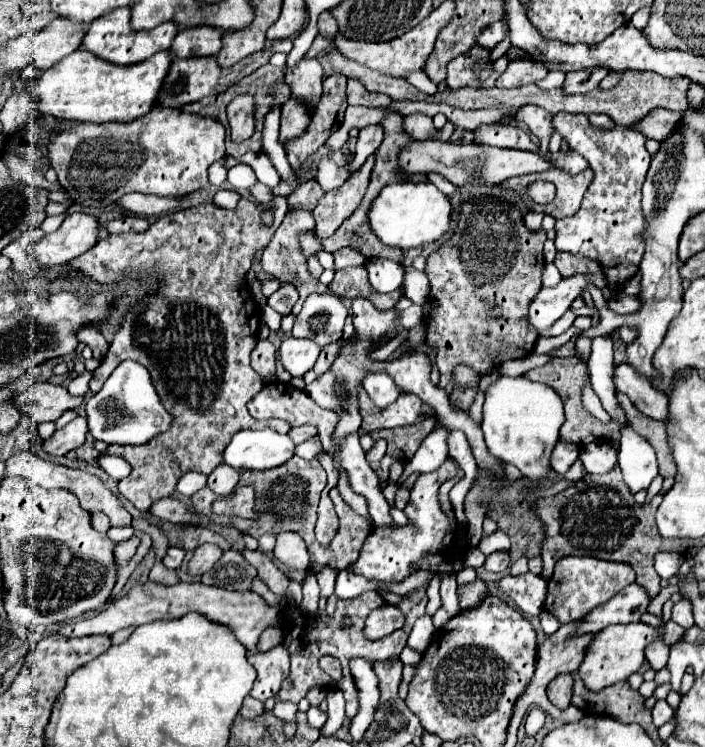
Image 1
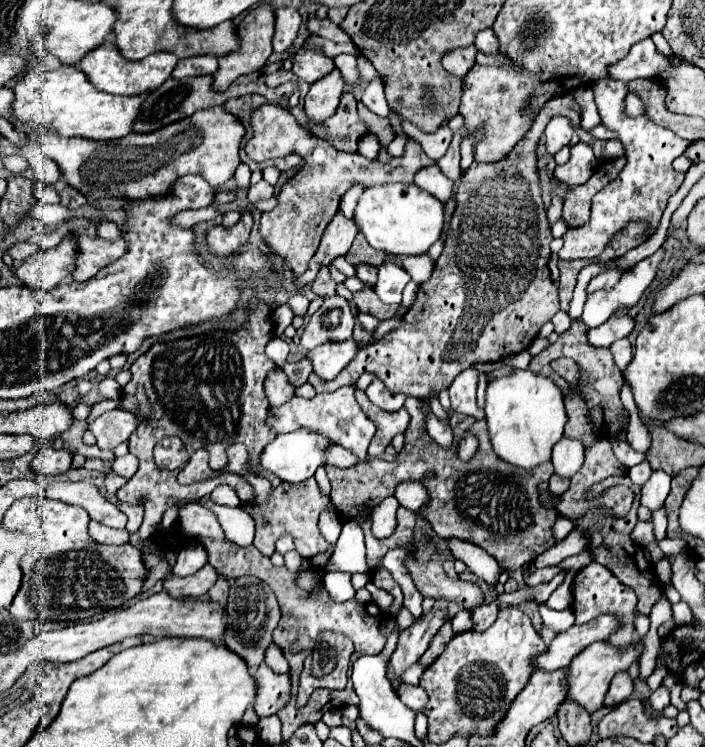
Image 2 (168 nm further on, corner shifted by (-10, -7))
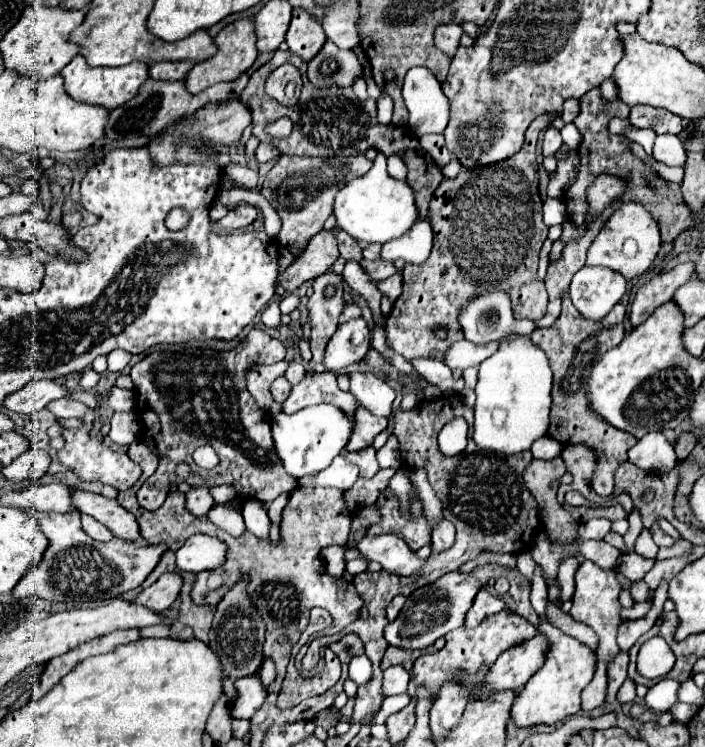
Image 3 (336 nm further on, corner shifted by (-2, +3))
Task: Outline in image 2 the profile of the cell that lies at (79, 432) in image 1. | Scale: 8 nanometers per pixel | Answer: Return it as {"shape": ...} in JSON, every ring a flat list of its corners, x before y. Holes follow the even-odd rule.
{"shape":[[44,448,40,450,34,460,32,460,32,470,38,472,40,476,56,476,64,474,72,464,72,454,68,450,54,450,54,448]]}

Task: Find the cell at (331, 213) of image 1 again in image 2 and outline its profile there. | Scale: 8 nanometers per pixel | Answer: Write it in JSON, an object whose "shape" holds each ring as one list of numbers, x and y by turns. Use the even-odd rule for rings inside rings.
{"shape":[[338,212,336,218,332,220,332,224,326,228,322,242,318,246,318,252,310,260,310,268,300,278,296,278,296,288,300,290,300,288,308,286,310,282,314,282,320,266,330,266,334,258,346,256,356,234,358,234,356,224,352,224,352,220,344,218,342,212]]}

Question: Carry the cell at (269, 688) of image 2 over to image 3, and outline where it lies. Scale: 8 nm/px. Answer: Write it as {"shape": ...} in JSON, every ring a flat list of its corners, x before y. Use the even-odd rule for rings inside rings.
{"shape":[[258,674,244,676,234,682,238,690,238,698,234,700,234,706,230,710,232,718,252,718,256,710,264,704,264,698,268,696,268,688,260,682]]}

